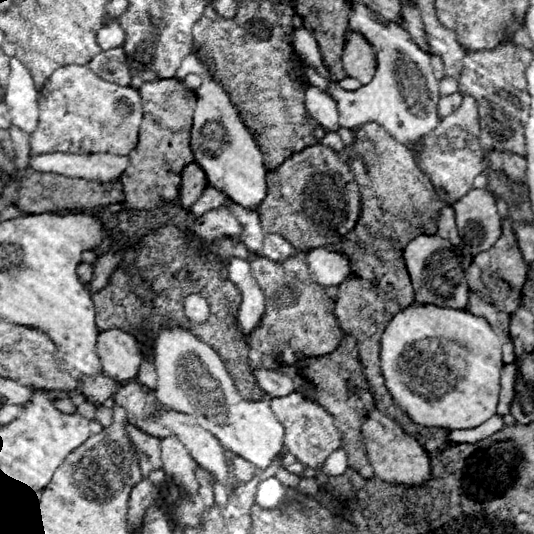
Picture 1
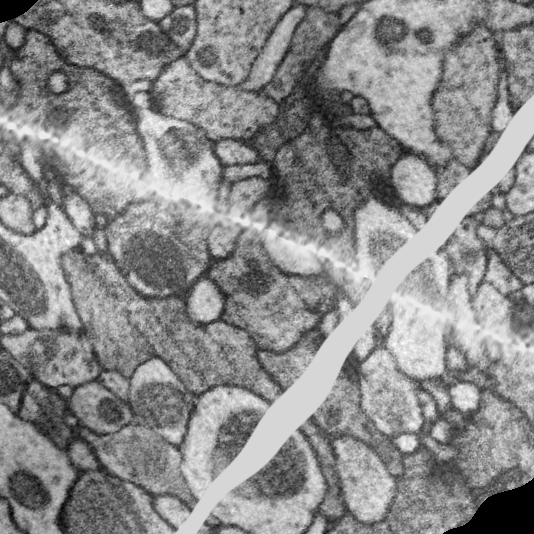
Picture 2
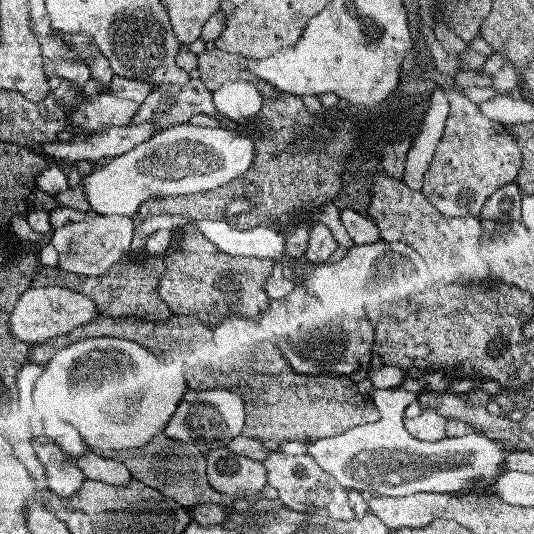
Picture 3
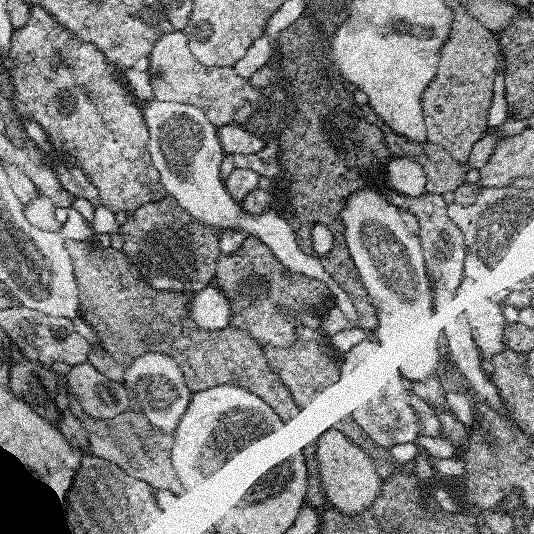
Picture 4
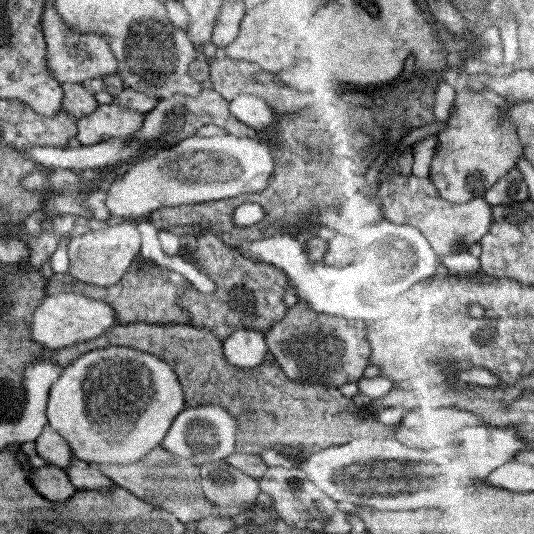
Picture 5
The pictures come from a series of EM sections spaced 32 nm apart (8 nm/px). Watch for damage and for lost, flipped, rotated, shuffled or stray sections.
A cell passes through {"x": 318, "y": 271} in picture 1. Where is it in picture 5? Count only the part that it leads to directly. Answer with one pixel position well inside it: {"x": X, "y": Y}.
{"x": 247, "y": 349}

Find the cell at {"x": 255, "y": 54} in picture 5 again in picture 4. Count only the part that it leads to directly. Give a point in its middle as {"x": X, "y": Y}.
{"x": 457, "y": 100}

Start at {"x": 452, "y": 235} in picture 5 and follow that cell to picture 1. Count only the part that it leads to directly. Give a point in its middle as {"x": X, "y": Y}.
{"x": 152, "y": 178}

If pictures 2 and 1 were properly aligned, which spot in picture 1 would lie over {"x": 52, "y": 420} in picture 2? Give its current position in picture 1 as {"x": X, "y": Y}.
{"x": 512, "y": 189}

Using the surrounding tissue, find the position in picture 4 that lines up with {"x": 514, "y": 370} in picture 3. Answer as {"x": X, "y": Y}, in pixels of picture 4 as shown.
{"x": 34, "y": 102}

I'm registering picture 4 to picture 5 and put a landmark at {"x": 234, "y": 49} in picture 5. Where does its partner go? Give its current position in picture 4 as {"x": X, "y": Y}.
{"x": 463, "y": 154}

